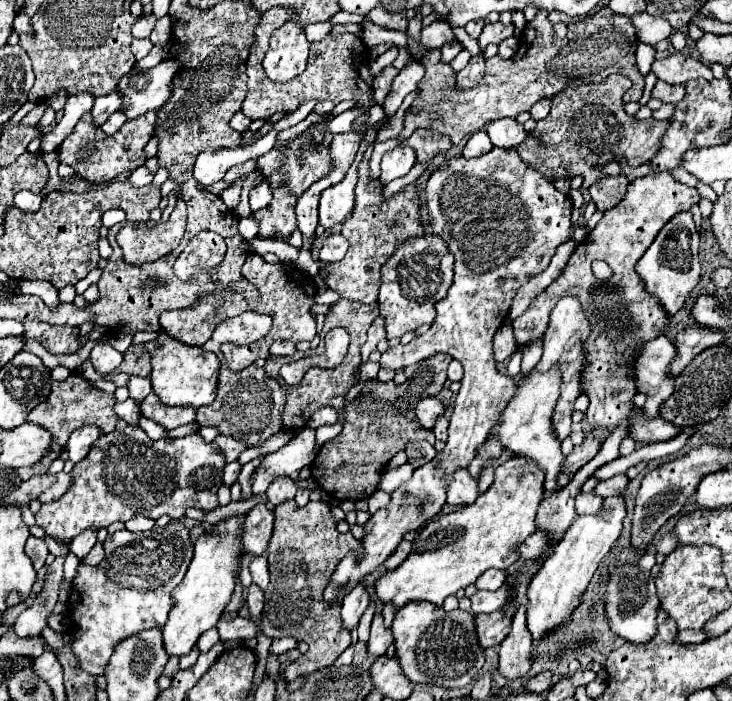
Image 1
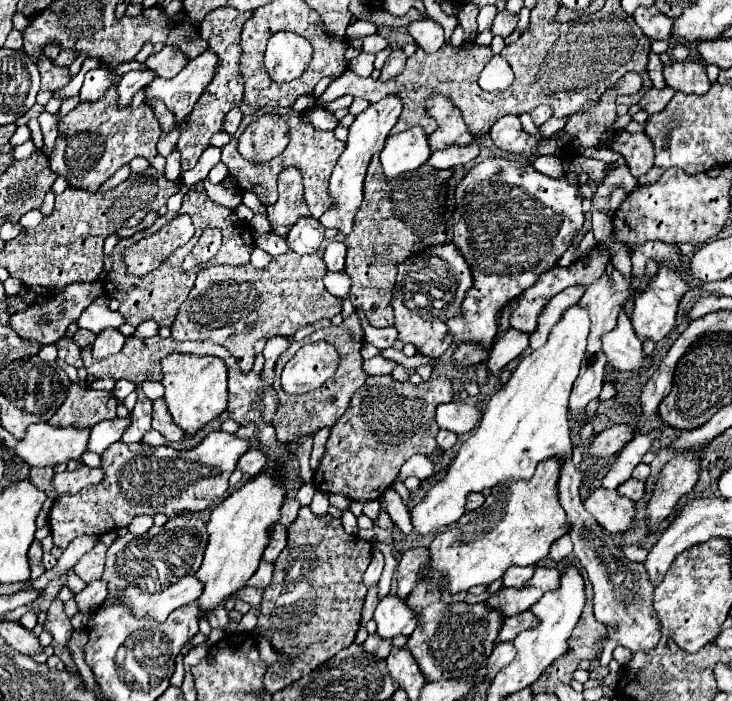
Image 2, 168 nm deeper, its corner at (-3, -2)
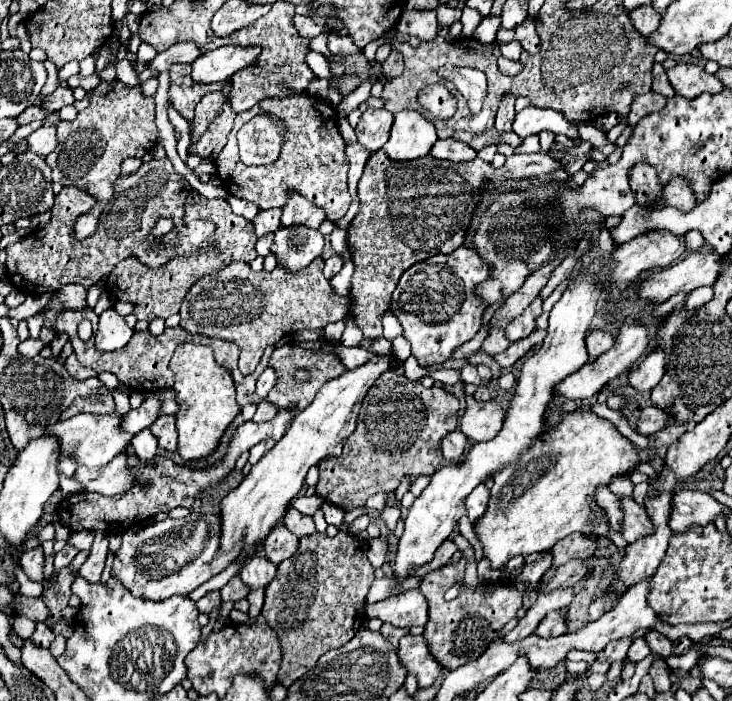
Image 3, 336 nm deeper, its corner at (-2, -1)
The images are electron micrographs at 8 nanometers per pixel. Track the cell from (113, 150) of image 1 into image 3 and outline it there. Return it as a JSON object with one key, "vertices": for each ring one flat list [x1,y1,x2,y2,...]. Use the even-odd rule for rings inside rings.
{"vertices":[[104,81,94,89,90,105,80,111,74,121,62,121,56,125,56,137,56,149,46,155,46,163,52,167,52,181,78,187,98,201,86,217,78,217,74,223,72,235,82,241,94,235,98,215,114,193,114,181,120,177,122,161,126,157,144,157,156,147,154,97,144,97,140,87,128,87,122,81]]}

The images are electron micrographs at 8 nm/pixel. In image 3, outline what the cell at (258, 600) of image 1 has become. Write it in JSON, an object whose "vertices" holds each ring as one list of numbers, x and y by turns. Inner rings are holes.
{"vertices":[[234,577,232,581,228,581,228,583,220,589,222,601,238,601,238,599,246,599,248,593,250,593,250,587,246,587,246,585,242,583,240,577]]}

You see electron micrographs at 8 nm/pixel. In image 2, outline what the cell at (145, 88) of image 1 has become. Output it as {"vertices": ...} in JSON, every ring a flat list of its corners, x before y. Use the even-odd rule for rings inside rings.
{"vertices":[[203,52,203,54,199,54,197,58,189,60,187,66,185,66,177,76,173,76,173,78,161,78,161,76,157,76,151,84,147,84,147,88,145,88,145,98,147,98,147,102,151,102,151,100,161,100,161,102,165,102,165,106,167,106,176,117,174,131,166,138,160,139,157,144,158,153,163,157,166,158,175,147,179,138,179,124,187,119,187,114,193,110,195,102,199,100,199,96,203,94,203,90,207,88,207,84,211,82,211,78,213,78,213,74,215,74,215,68,217,68,217,60,219,60,217,54,213,54,213,52]]}

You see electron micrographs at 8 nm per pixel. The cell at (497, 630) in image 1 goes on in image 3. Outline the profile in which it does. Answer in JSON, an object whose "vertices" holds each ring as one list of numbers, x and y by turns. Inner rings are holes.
{"vertices":[[548,613,542,621,540,621,540,625,538,625,538,629,536,629,536,635,540,635,540,637,546,637,546,639,550,639,550,637,558,637,558,635,564,635,566,633,566,615,562,615,562,613]]}

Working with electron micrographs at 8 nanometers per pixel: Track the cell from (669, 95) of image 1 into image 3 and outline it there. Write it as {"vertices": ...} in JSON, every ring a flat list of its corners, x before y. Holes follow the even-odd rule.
{"vertices":[[654,91,644,93,644,95,638,95,638,97,632,101,632,109,630,109,628,117,626,117,628,125,634,127,634,125,644,117,644,115,660,111,660,109,666,105,666,101,668,101,666,97,662,97,662,95,654,93]]}

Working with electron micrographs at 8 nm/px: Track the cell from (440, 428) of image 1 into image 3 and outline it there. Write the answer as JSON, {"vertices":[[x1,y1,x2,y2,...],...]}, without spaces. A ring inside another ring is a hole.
{"vertices":[[454,431,454,433,446,435,446,437,442,439,442,443,440,443,440,449,442,449,444,459,448,459,448,461,452,461,452,463,462,461,462,459,464,459,466,443,468,443,468,439,466,439,466,435,460,433,460,431]]}

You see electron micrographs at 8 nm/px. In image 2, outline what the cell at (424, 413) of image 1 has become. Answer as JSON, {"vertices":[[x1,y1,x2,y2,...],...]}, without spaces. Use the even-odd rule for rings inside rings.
{"vertices":[[453,400,453,402,437,406,435,422,439,424,439,428,451,430,455,434,465,434,477,426,479,410,467,402]]}

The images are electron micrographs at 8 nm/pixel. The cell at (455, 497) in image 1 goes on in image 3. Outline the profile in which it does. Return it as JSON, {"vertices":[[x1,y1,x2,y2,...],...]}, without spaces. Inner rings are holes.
{"vertices":[[478,485,468,497,466,497,466,511,468,511,468,517,472,521,472,525,486,513,486,507,488,507,488,499,490,499,490,493,484,485]]}

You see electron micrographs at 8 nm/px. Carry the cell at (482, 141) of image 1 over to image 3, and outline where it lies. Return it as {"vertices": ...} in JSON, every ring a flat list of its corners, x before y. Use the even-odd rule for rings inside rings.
{"vertices":[[452,137,438,139,434,143,434,147,430,149,430,155,436,159,448,159,448,161,472,161,472,159,476,159,476,151,470,145,456,141]]}

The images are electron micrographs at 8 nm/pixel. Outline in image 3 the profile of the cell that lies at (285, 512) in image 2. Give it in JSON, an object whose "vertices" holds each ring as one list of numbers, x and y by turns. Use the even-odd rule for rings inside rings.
{"vertices":[[290,507,290,509,286,511,286,515,284,515,284,525,286,525,286,529,290,529,296,537,306,537,306,535,310,535,310,533,316,531,312,517,302,515,302,513,298,513,298,511,292,509,292,507]]}

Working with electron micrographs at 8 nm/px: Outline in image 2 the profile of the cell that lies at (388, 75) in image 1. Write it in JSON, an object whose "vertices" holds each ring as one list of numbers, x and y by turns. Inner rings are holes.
{"vertices":[[402,49,393,50,391,56,389,56,389,60,387,60,389,66,383,66,383,70,381,70,381,78,379,78,379,80,385,82,385,80,391,80,391,78,399,76,405,68,406,60,407,56]]}

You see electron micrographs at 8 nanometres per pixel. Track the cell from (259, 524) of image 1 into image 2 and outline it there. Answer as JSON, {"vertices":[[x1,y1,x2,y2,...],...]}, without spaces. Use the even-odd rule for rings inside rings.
{"vertices":[[275,524,275,528,271,528,271,540,269,540,269,544,267,544,265,552,263,552,263,560,267,560,267,562,275,562,277,560,279,552,287,544,285,534,287,534,287,528,283,524]]}

